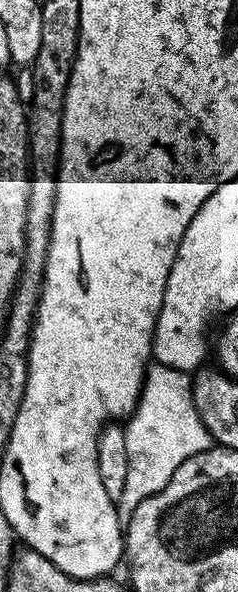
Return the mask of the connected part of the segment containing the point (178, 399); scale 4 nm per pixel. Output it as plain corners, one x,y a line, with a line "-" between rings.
158,364
148,369
135,413
125,422
127,473
125,488
117,503
120,523
126,524
131,519
141,500
161,492
173,472
177,472
177,468
181,468
189,456
212,449
213,439
195,407
195,398
191,395
192,385
192,379
182,370

